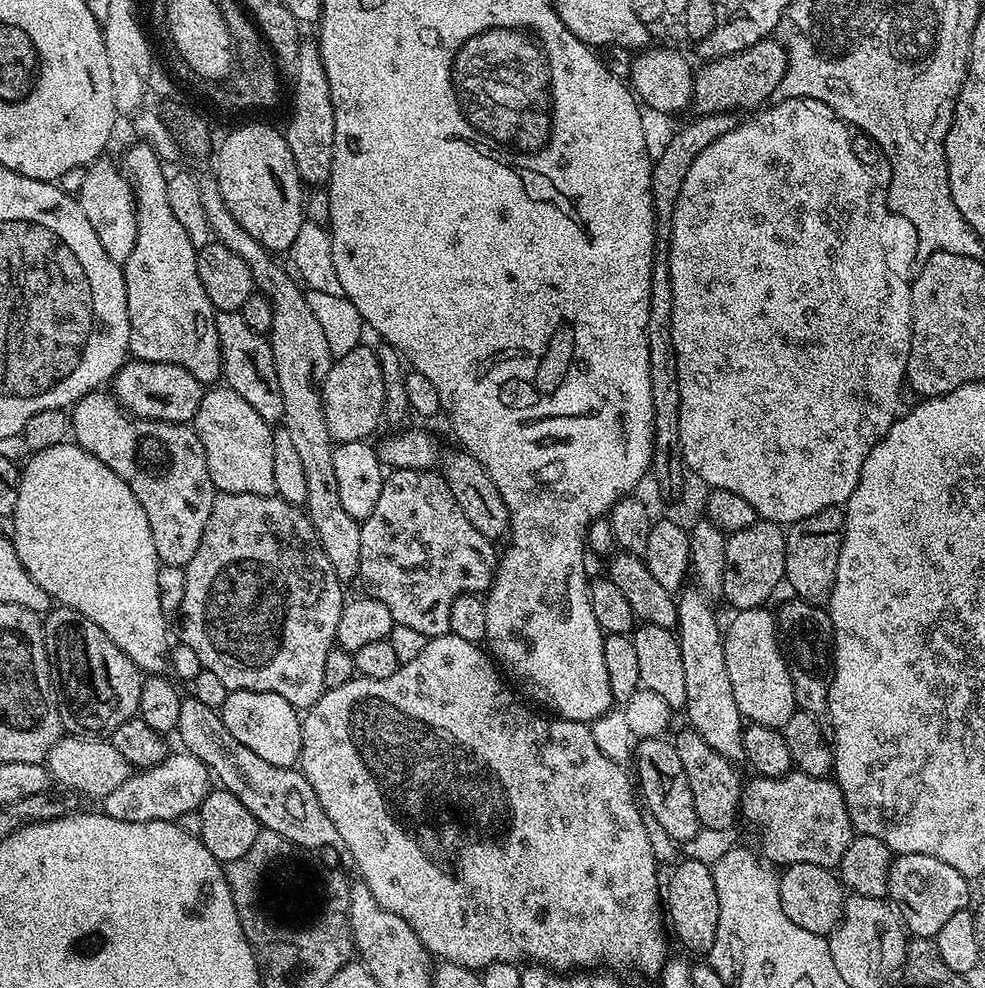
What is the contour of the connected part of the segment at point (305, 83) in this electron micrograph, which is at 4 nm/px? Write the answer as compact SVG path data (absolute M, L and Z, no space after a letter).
M315 39L299 41L298 62L294 69L296 81L292 84L292 113L288 116L288 128L283 129L290 152L294 154L301 181L305 185L327 185L334 158L334 106L330 98L330 82L324 69L323 54Z

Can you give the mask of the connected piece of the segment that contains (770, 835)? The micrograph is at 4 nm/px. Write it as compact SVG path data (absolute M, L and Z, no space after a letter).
M795 770L786 776L756 776L748 785L745 783L740 794L738 816L756 831L763 859L779 866L810 862L814 866L835 869L840 864L842 854L846 854L846 846L850 846L854 835L844 795L835 779L808 776L805 772Z

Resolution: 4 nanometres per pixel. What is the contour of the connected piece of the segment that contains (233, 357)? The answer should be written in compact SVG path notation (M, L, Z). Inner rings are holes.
M240 311L216 313L216 329L220 343L220 366L222 380L227 387L233 388L258 414L271 425L283 421L282 390L278 386L278 374L274 366L274 354L268 336L258 334L246 326L246 318Z

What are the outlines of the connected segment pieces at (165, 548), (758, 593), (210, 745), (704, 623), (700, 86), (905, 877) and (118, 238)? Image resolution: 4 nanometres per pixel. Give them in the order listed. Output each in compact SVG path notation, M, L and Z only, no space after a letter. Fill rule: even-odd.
M104 390L88 392L77 400L71 407L70 415L71 433L75 443L86 449L92 456L98 457L107 468L114 470L114 474L118 474L118 478L122 478L122 482L130 486L142 510L146 510L157 559L163 565L187 567L202 542L204 527L218 495L208 473L202 442L195 436L193 429L188 424L137 420L136 417L124 413L115 397Z
M757 519L756 523L746 526L746 530L738 530L727 537L726 562L724 563L724 587L723 599L733 604L733 609L758 608L767 605L772 591L785 579L784 567L786 566L786 542L784 541L785 529L781 525L774 524L770 520Z
M195 698L180 701L178 714L178 737L185 749L196 756L213 777L216 776L219 787L232 792L254 814L267 831L284 836L291 844L305 850L312 848L332 848L340 844L340 835L322 810L310 782L303 772L295 767L283 768L258 758L246 746L237 744L224 728L221 713L210 706L202 706Z
M684 590L679 593L676 605L676 628L682 666L686 669L686 713L691 731L706 738L709 746L718 750L721 758L729 762L744 760L744 730L746 721L740 715L738 702L734 702L734 690L730 687L730 674L726 674L722 624L712 613L709 597L699 590Z
M779 39L760 40L738 54L718 56L695 69L692 77L691 107L701 116L719 112L739 113L739 108L759 109L772 100L778 82L788 69L788 55Z
M899 853L893 859L888 875L888 896L894 905L904 927L913 937L935 938L938 930L953 914L965 911L968 904L969 877L964 876L954 866L946 866L930 854Z
M107 158L87 165L85 176L80 180L78 199L86 222L94 226L94 234L98 234L98 242L102 242L102 250L110 254L115 264L123 266L130 258L130 250L134 250L136 202L129 177L117 165L116 168Z

